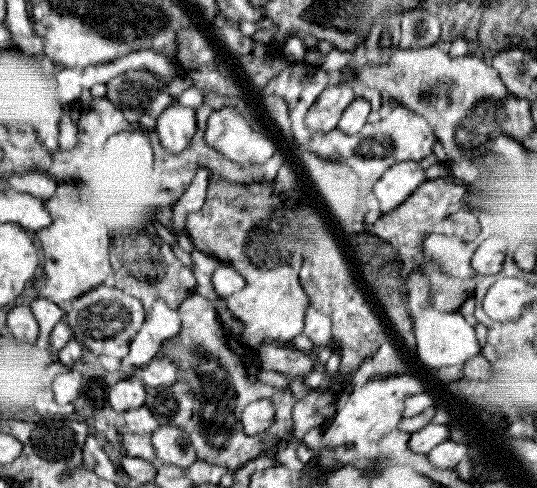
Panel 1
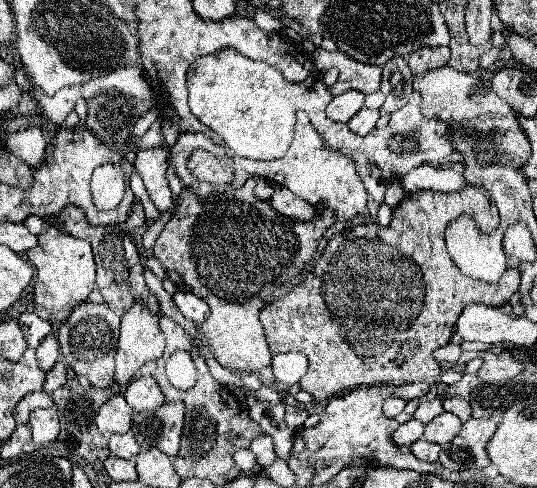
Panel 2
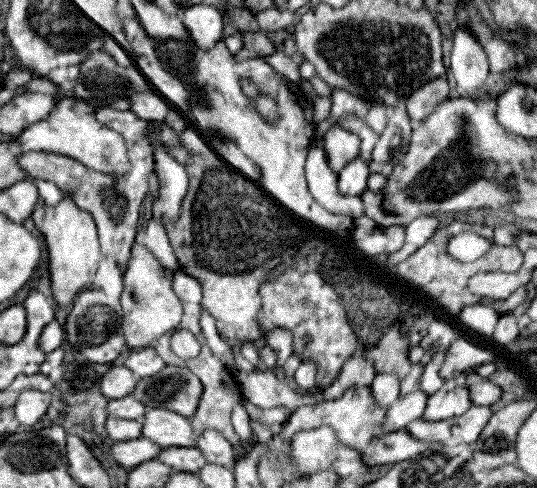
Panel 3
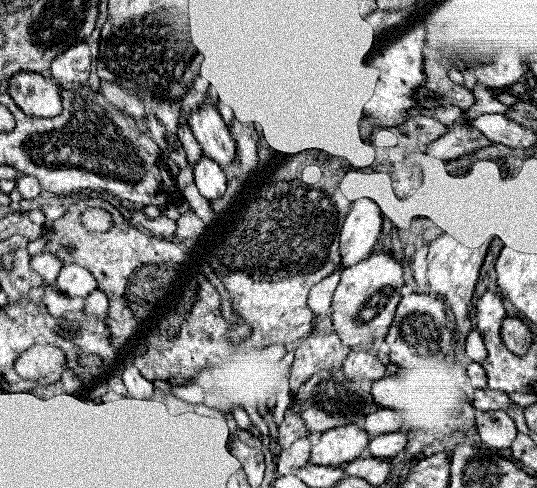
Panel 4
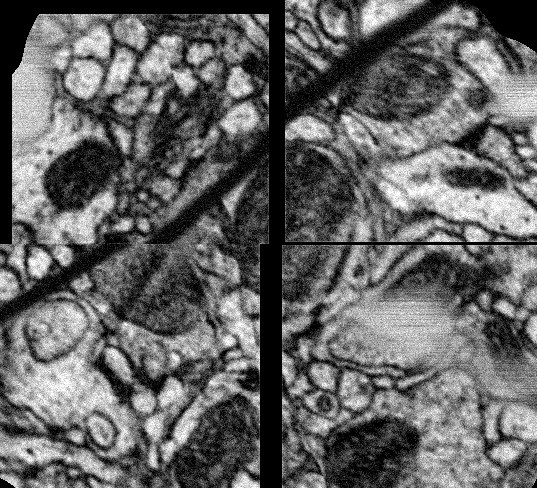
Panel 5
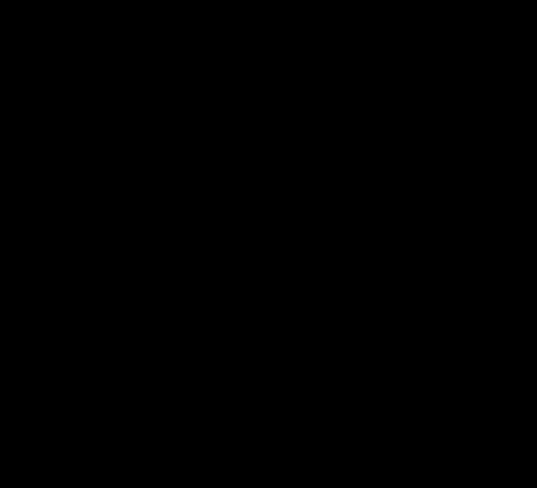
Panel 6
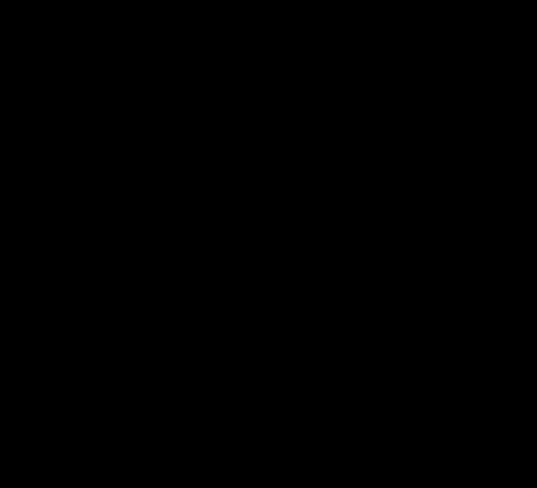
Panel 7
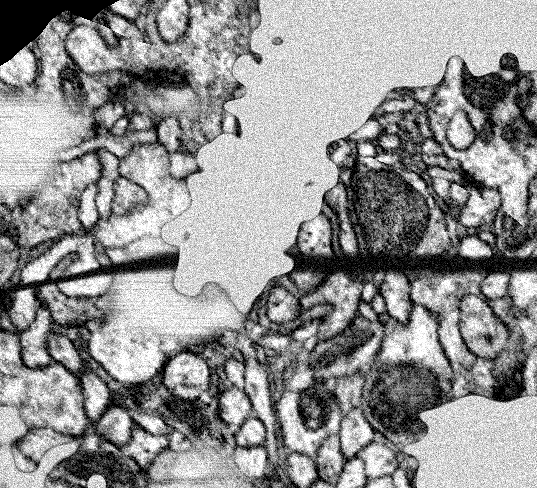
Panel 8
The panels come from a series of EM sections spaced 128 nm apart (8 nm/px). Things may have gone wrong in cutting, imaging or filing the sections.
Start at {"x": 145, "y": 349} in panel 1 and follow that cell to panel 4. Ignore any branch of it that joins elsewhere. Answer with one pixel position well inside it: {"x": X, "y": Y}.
{"x": 367, "y": 300}

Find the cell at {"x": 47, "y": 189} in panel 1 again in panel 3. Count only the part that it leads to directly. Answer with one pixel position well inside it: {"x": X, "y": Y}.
{"x": 50, "y": 193}

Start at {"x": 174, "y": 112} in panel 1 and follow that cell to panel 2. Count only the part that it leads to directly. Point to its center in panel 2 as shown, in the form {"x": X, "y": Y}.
{"x": 152, "y": 164}

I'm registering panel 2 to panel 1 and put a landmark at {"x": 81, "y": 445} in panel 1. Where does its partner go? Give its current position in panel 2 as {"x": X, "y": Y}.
{"x": 60, "y": 480}

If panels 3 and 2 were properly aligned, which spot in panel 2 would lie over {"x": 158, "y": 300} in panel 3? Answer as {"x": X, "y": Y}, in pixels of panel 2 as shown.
{"x": 158, "y": 315}

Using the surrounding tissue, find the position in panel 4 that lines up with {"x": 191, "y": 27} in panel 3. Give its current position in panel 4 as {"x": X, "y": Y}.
{"x": 369, "y": 12}

